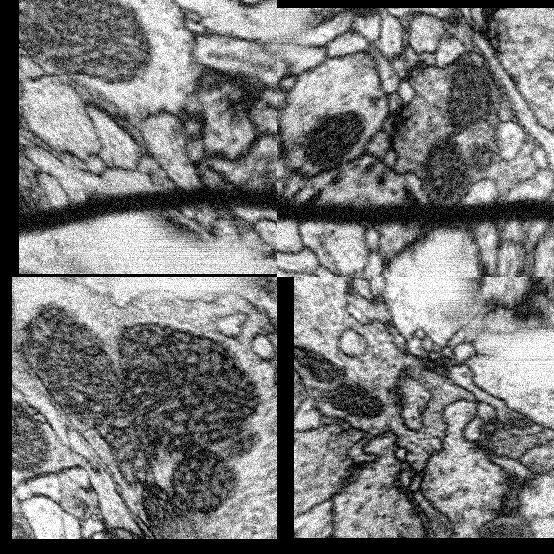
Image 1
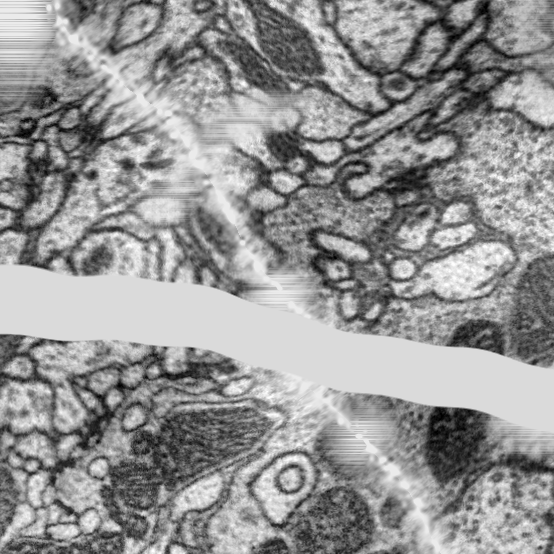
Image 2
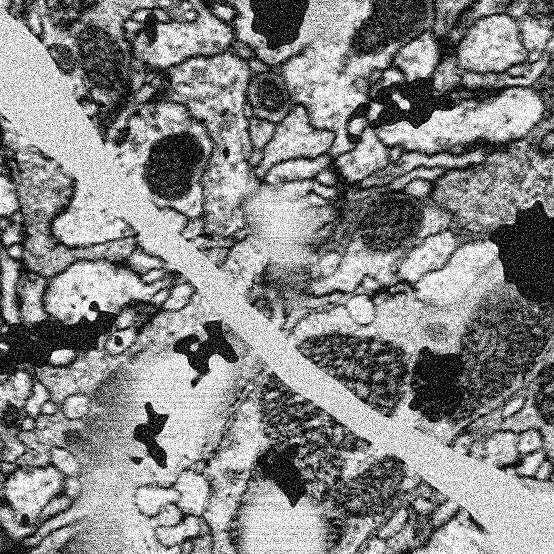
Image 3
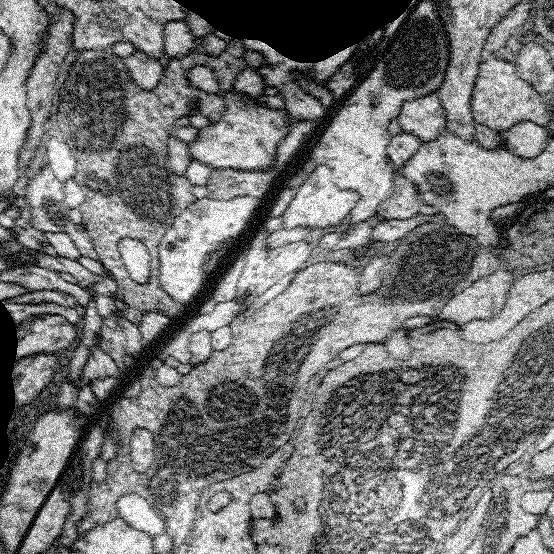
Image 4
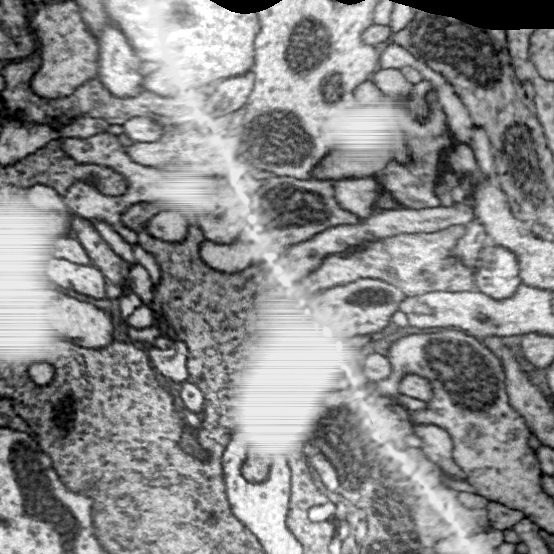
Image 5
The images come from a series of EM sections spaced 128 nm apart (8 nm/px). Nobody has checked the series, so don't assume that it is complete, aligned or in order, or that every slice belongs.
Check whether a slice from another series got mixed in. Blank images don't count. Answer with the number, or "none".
none

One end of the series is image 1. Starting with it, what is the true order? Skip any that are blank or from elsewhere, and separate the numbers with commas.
1, 4, 3, 2, 5

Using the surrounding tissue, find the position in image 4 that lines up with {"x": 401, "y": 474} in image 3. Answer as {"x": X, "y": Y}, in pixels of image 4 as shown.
{"x": 472, "y": 476}

